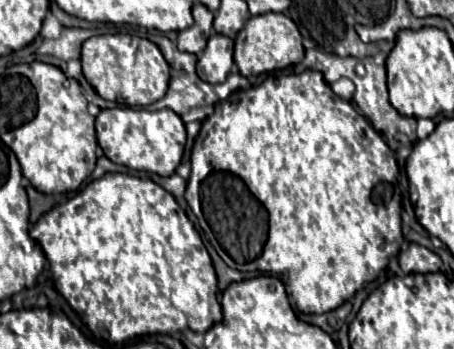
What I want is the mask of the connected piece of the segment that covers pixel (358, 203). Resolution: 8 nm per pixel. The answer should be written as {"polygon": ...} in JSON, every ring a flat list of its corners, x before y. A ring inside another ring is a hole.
{"polygon":[[319,71,273,75,249,91,231,93,207,119,203,119,190,163,185,199,200,220,198,223,206,232,205,238,229,267,243,272,261,271,281,279,301,313,327,313,337,309,351,299,365,281,373,281,373,271,385,269,387,259,399,253,403,235,401,197,395,189,399,167,394,154,373,125,353,105,333,93],[211,169,239,175,269,211,269,237,261,256,253,261,236,264,222,249,204,219,199,187]]}

